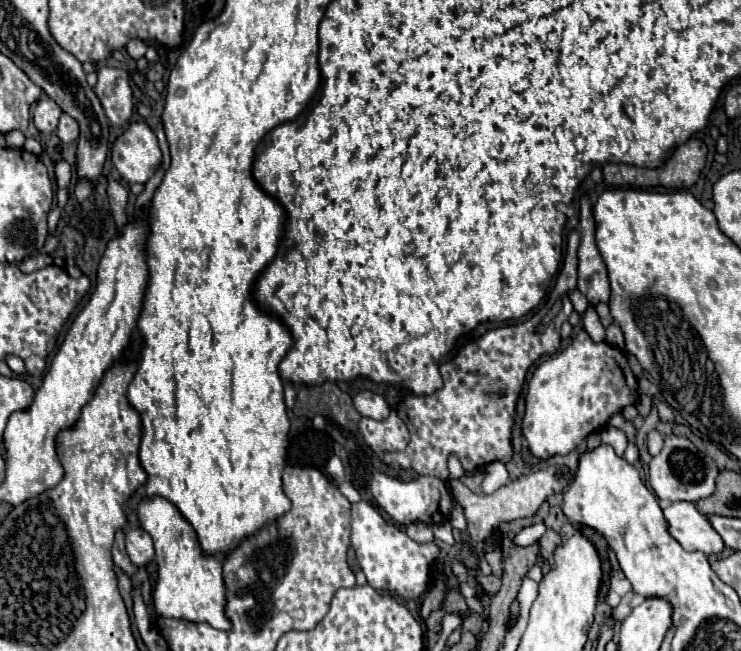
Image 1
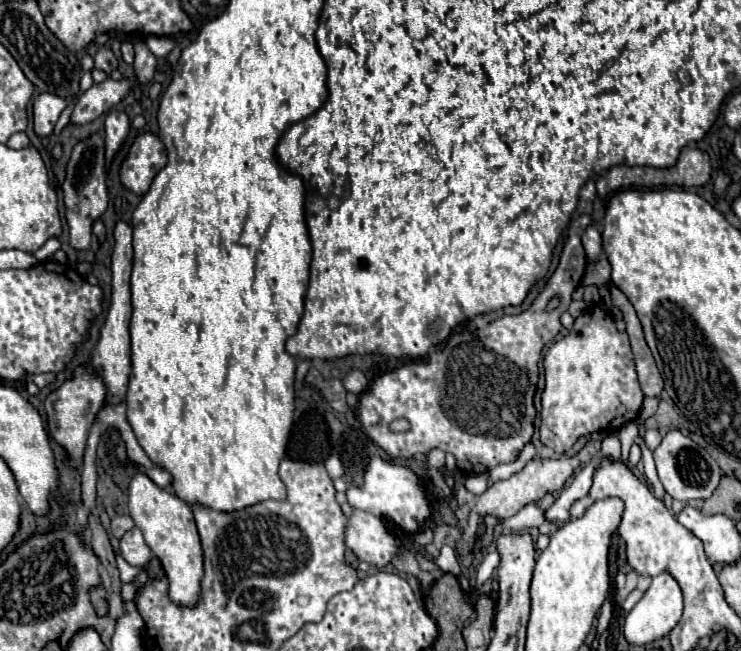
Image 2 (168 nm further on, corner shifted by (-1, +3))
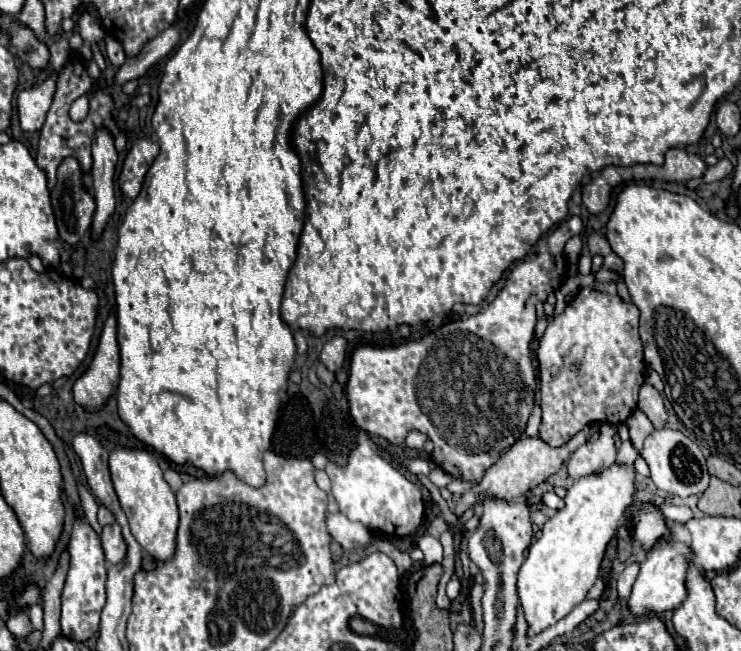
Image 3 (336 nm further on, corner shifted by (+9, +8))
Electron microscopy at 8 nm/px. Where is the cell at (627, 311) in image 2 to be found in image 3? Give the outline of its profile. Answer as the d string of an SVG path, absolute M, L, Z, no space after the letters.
M644 384L640 388L640 400L638 400L638 408L642 408L642 412L646 412L646 416L650 418L650 422L656 428L664 428L668 414L664 408L664 396L662 392L658 392L654 386Z

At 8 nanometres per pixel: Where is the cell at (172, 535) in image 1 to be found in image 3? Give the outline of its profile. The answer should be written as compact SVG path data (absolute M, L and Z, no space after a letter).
M116 448L108 456L108 468L116 496L124 514L128 516L130 530L138 544L148 550L152 558L170 560L170 556L174 556L174 536L178 530L178 506L174 492L162 476L156 456L150 450Z

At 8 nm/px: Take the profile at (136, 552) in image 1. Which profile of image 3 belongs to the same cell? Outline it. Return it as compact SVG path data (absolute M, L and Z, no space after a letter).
M116 522L102 526L100 542L102 542L104 556L110 564L118 564L118 560L122 560L122 556L126 556L126 544L122 540L122 532Z

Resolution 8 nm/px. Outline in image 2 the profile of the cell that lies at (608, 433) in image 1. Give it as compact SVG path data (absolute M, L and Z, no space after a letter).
M604 437L602 457L620 457L620 439L618 437Z

